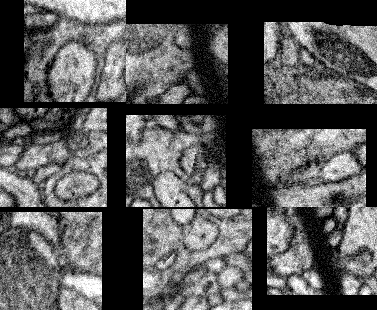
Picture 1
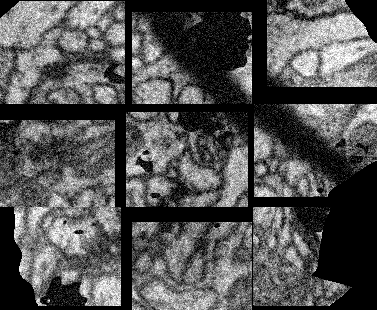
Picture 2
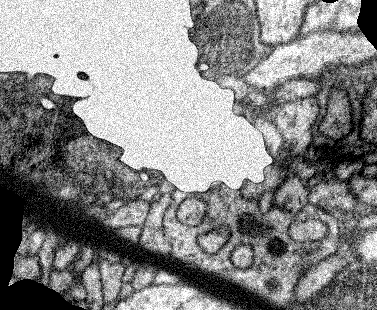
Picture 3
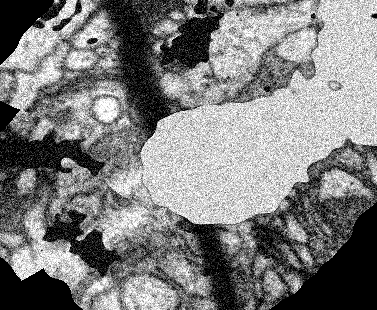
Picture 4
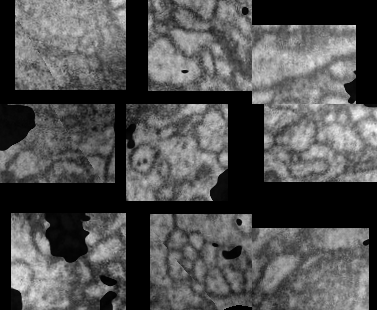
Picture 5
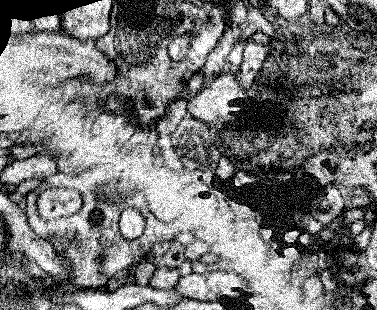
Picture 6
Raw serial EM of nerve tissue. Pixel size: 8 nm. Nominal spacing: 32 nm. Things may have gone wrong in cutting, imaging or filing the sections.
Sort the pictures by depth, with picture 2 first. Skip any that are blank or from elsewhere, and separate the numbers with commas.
2, 4, 1, 6, 3, 5

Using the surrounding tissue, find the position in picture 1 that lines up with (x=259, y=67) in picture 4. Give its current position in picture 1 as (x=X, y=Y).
(x=300, y=183)

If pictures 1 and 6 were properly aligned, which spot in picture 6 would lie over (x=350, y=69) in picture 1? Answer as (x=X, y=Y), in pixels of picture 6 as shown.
(x=374, y=32)

